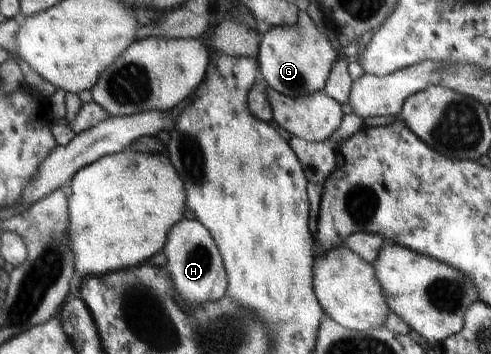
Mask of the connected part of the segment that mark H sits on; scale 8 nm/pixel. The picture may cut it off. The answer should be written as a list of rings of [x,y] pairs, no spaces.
[[[184,217],[171,227],[163,252],[167,259],[165,269],[188,305],[204,308],[205,303],[215,302],[227,295],[228,282],[223,257],[215,239],[203,223]]]

